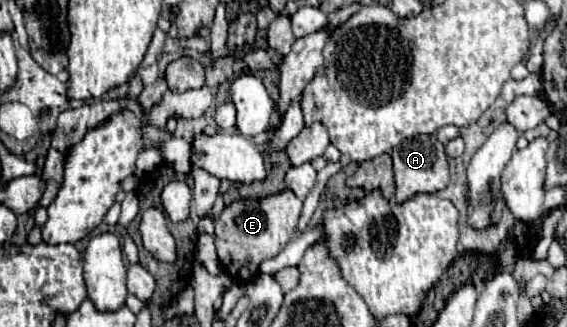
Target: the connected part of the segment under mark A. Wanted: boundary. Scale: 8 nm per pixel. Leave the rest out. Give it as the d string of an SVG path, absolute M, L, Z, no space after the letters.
M415 135L411 139L401 141L393 153L393 171L395 171L395 199L397 203L407 201L417 193L437 193L449 183L449 163L445 155L445 147L437 141L435 135Z

